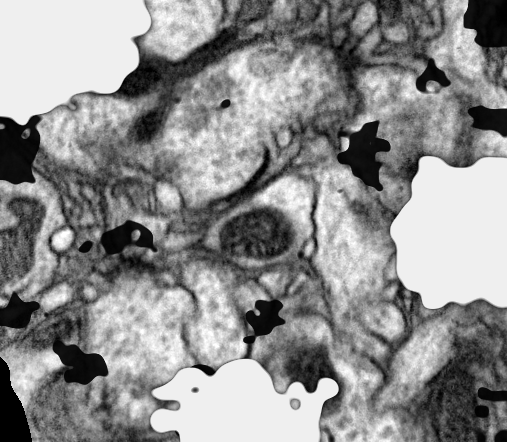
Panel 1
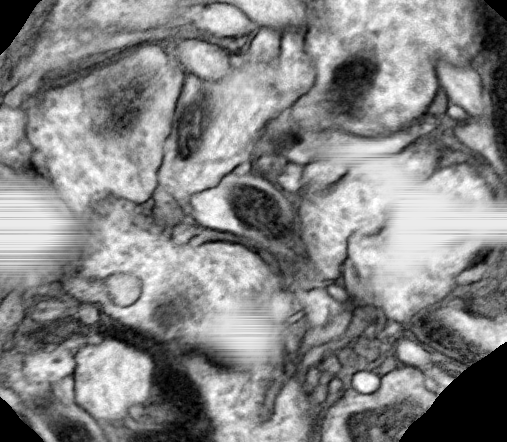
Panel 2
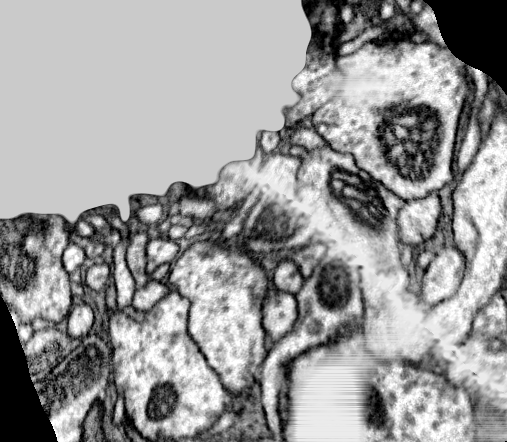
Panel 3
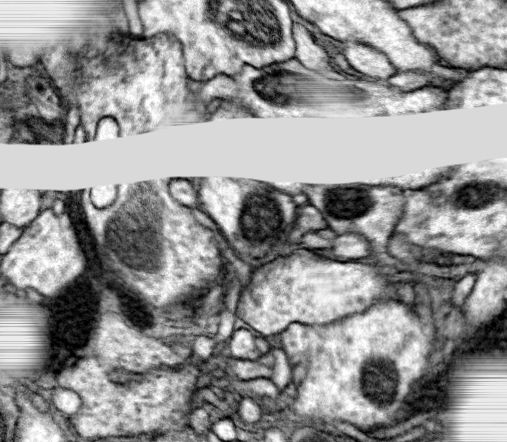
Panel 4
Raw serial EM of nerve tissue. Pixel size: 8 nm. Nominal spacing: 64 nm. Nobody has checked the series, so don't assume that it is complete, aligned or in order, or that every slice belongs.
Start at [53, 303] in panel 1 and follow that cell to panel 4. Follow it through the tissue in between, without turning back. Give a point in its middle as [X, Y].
[275, 441]

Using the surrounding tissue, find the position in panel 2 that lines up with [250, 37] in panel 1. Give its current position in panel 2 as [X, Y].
[104, 317]

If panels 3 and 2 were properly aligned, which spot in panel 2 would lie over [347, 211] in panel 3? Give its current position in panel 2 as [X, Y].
[213, 128]

